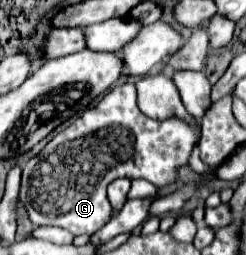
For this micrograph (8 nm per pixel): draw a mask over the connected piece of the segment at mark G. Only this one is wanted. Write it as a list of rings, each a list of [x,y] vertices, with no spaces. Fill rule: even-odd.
[[[123,82],[111,88],[93,108],[87,108],[75,122],[57,132],[47,146],[33,156],[23,168],[21,202],[27,208],[29,220],[37,226],[59,226],[71,234],[93,234],[103,228],[113,216],[113,208],[107,202],[107,186],[117,178],[143,178],[157,188],[165,188],[177,182],[179,168],[189,164],[191,152],[199,140],[201,122],[187,122],[183,118],[153,120],[137,108],[137,94],[133,82]]]

